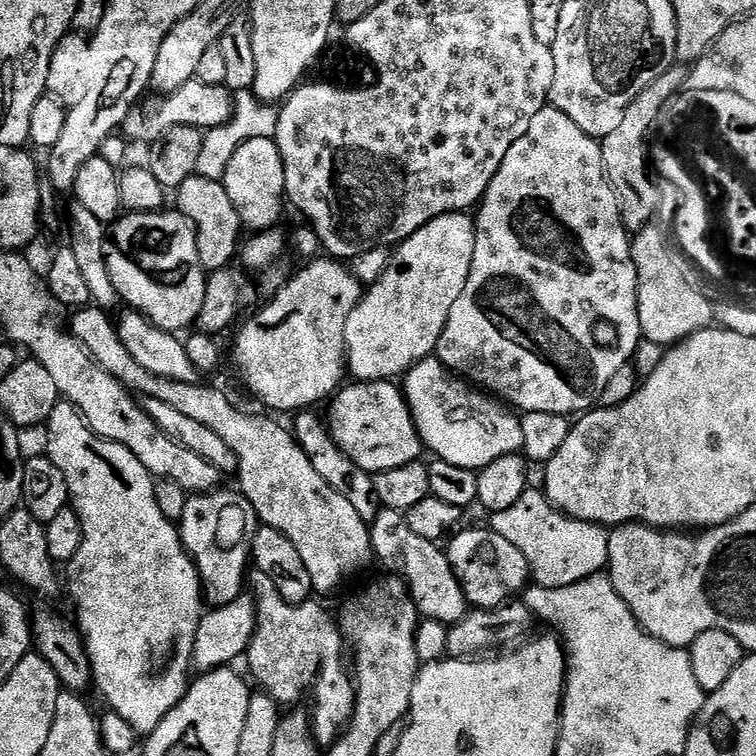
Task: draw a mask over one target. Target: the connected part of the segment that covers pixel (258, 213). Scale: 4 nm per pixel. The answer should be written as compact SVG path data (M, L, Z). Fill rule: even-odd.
M268 136L256 137L245 142L238 148L230 160L227 172L222 181L230 200L239 212L240 221L245 226L250 226L251 231L269 231L273 229L281 214L282 206L286 204L285 196L285 164L282 162L281 152L277 148L275 139Z

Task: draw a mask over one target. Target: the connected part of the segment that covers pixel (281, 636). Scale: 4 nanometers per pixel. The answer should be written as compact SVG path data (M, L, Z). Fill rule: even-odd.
M253 571L250 576L250 588L258 605L258 631L248 647L246 661L252 667L256 680L261 684L263 691L281 706L299 705L300 699L312 688L312 700L316 703L314 710L314 735L317 741L324 746L332 746L338 737L347 729L352 721L356 709L356 684L350 675L350 668L344 665L344 648L346 652L346 637L341 625L320 604L291 604L286 602L266 578L266 574Z

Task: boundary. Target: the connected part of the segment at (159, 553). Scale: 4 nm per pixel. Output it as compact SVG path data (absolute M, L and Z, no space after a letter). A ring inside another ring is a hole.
M67 402L60 403L54 410L54 414L50 414L46 431L48 431L46 455L48 459L53 460L59 466L62 474L66 474L70 504L71 507L76 509L82 526L82 546L76 557L70 562L72 596L76 599L76 612L80 615L78 627L84 633L84 639L88 645L88 657L92 660L92 674L95 685L98 688L100 686L101 694L108 699L107 707L111 711L122 714L122 718L126 718L126 722L130 722L130 726L134 726L136 733L150 734L182 702L190 687L188 671L192 672L194 668L192 655L194 654L196 632L200 629L201 619L206 612L206 609L204 609L206 589L200 579L200 571L196 569L191 554L184 548L184 543L180 540L179 527L169 520L159 508L158 498L156 497L157 481L152 473L148 472L146 466L142 466L140 459L130 449L118 442L110 442L99 436L85 420L84 415L75 406Z

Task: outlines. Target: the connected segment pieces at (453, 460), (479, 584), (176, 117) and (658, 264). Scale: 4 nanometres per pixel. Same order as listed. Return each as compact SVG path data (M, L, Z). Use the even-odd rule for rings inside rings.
M429 358L413 366L403 377L402 391L405 400L408 401L408 408L412 411L412 420L415 421L420 437L424 441L425 449L429 453L432 451L433 457L450 462L450 466L479 470L490 466L490 462L498 458L511 456L523 449L520 416L487 391L465 382L456 373L449 372L448 367L438 358Z
M491 527L466 528L457 531L447 541L446 551L450 566L468 596L469 605L489 610L507 605L513 598L519 597L530 584L528 562L522 550L518 550L518 546L511 542L506 542L506 538L493 532Z
M198 79L186 82L186 86L161 95L159 99L160 101L145 99L143 103L133 108L124 123L123 135L128 135L132 140L141 140L144 144L155 145L176 128L182 126L201 130L217 128L230 122L234 113L234 94L229 88L223 84L206 86Z
M649 226L631 237L634 270L638 278L640 335L650 344L675 346L687 336L713 327L714 304L708 301L708 296L702 289L692 285L692 280L684 269L685 261L670 243L669 233L667 236L662 229L656 227Z

